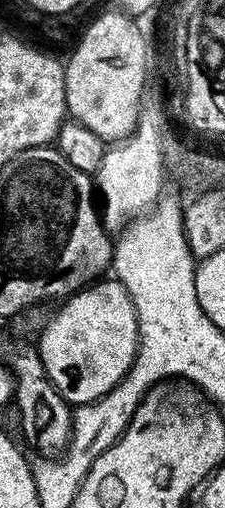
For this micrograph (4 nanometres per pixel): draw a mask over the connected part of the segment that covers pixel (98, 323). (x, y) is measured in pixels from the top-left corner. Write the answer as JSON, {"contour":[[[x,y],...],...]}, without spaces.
{"contour":[[[107,277],[58,304],[59,312],[37,340],[45,373],[68,404],[92,403],[129,373],[139,347],[139,315],[122,283]]]}

